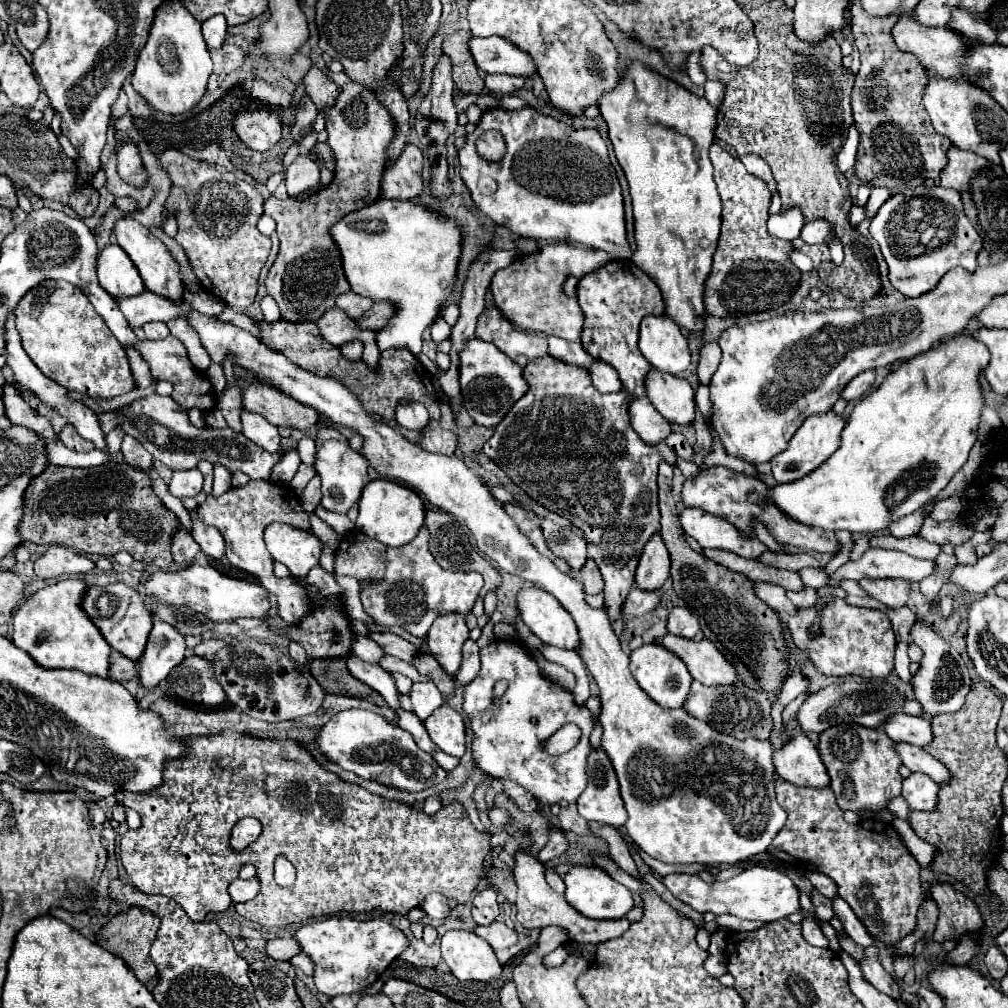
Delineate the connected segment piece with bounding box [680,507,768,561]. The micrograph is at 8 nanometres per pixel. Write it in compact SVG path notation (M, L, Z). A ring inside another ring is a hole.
M694 507L682 511L680 523L682 523L684 533L694 537L700 543L700 547L722 549L722 551L734 553L744 559L754 559L754 561L758 561L768 551L768 547L762 541L740 537L736 527L730 525L726 519L714 517Z

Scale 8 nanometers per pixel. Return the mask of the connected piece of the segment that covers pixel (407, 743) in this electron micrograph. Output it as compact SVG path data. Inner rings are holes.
M348 709L348 711L334 715L322 727L322 733L318 737L318 747L328 759L340 763L342 769L354 771L362 779L372 779L384 785L406 789L406 791L428 789L430 785L442 783L446 777L446 771L438 767L438 763L428 753L418 749L414 739L406 731L402 731L394 723L388 723L382 715L372 713L372 711ZM422 763L432 767L430 777L422 777L420 767L416 767Z

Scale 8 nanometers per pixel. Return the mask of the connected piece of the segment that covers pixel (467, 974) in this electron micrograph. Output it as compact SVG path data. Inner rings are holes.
M446 931L442 937L442 959L460 981L492 983L502 977L502 963L492 947L472 931Z

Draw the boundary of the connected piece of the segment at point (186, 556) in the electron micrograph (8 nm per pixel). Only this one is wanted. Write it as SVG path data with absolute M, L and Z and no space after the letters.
M180 527L180 531L172 537L172 555L174 555L174 561L180 565L180 567L188 567L194 557L198 555L200 547L198 543L192 539L192 535Z

